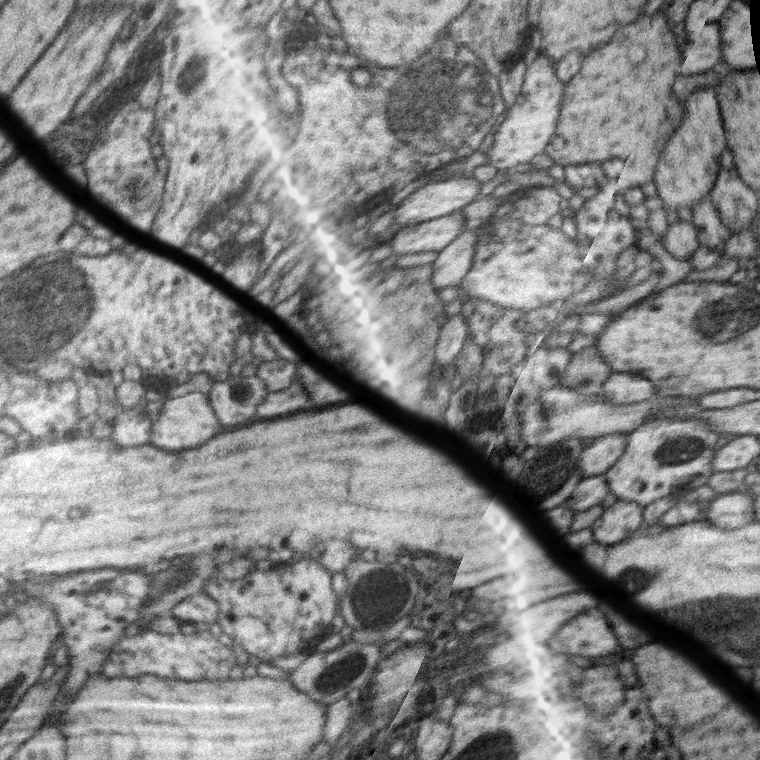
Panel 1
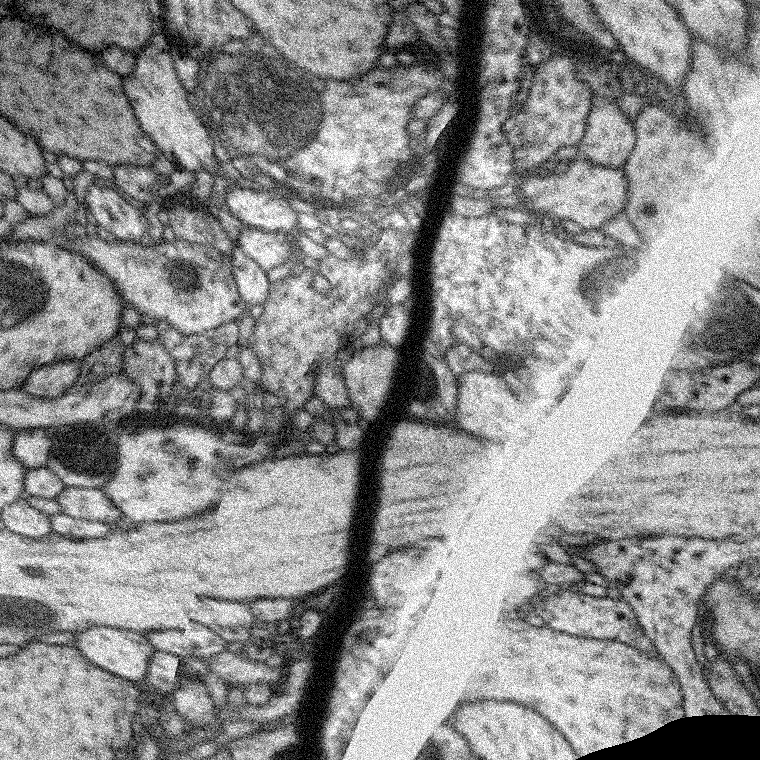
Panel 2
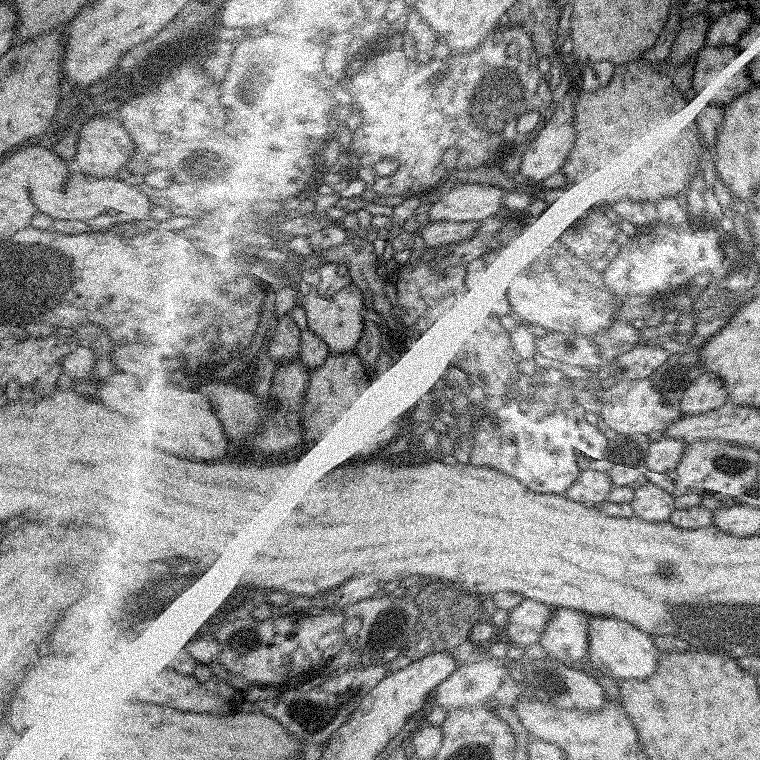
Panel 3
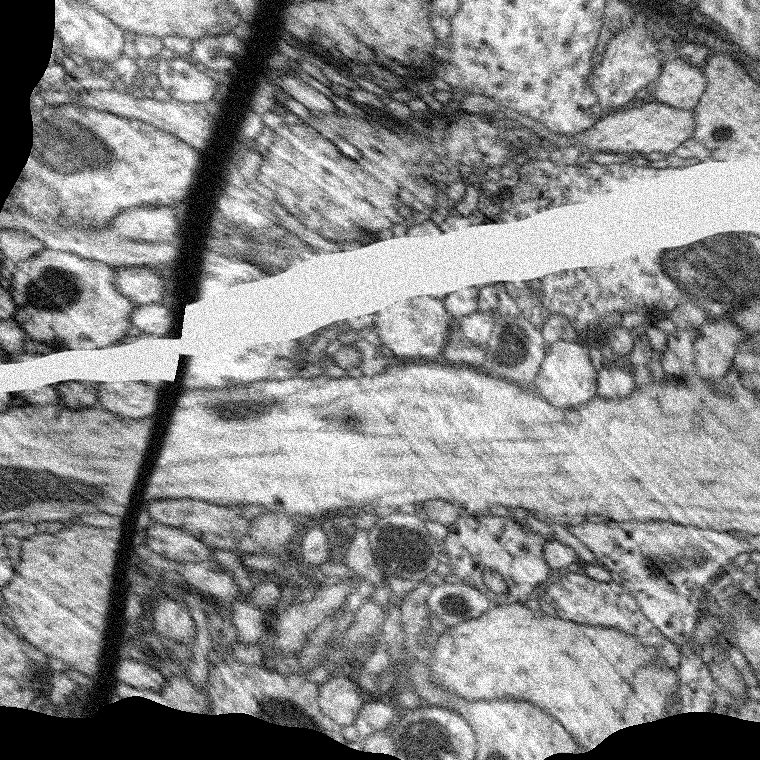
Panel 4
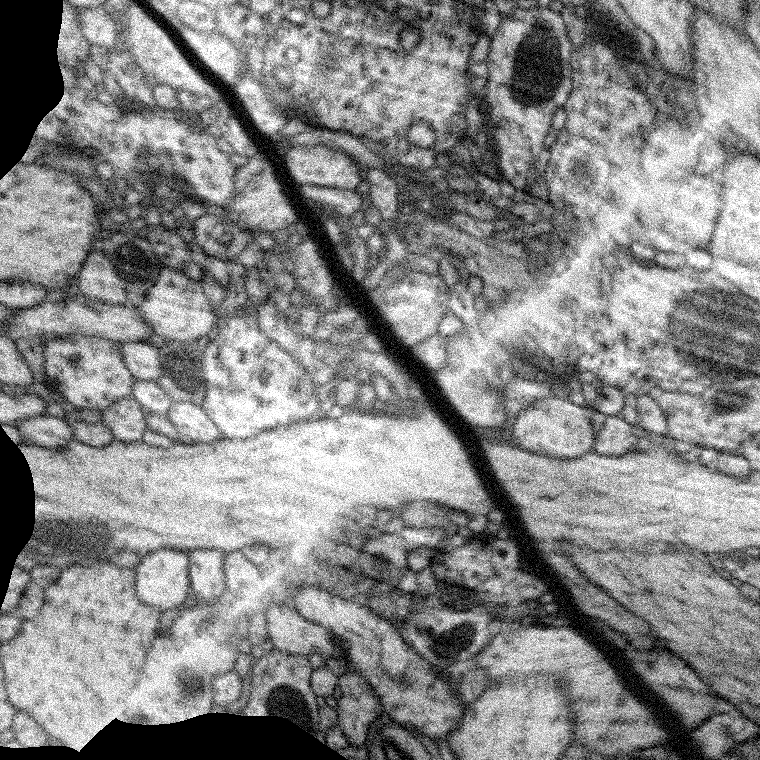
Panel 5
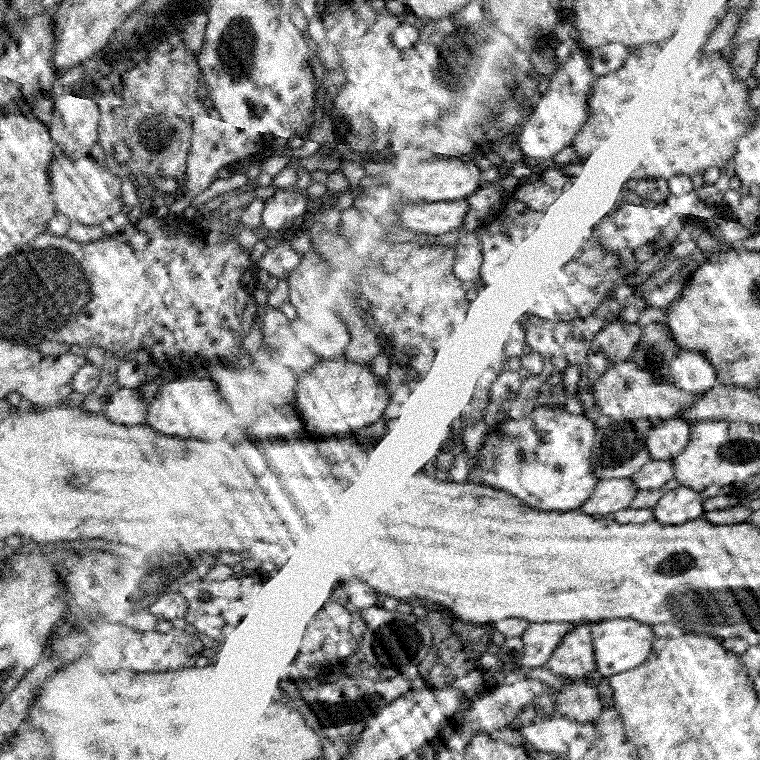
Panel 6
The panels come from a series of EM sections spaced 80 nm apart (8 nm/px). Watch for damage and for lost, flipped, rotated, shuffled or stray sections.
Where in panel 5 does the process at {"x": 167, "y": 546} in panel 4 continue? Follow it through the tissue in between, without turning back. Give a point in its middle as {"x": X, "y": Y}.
{"x": 207, "y": 570}

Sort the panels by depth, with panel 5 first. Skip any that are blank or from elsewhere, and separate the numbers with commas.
5, 3, 6, 1, 2, 4

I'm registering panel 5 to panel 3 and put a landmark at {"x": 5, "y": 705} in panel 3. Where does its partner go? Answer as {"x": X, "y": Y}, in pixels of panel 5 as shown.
{"x": 703, "y": 702}

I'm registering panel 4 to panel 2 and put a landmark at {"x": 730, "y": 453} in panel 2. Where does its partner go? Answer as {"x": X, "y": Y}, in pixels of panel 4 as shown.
{"x": 729, "y": 439}

